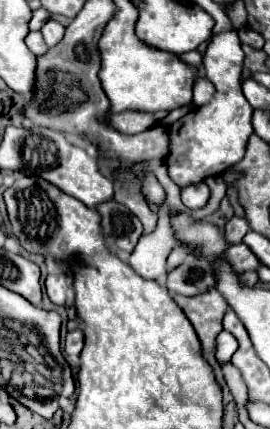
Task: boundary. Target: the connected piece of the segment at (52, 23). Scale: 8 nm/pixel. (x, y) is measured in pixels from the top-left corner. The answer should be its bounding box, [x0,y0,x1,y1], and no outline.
[40,19,64,47]

